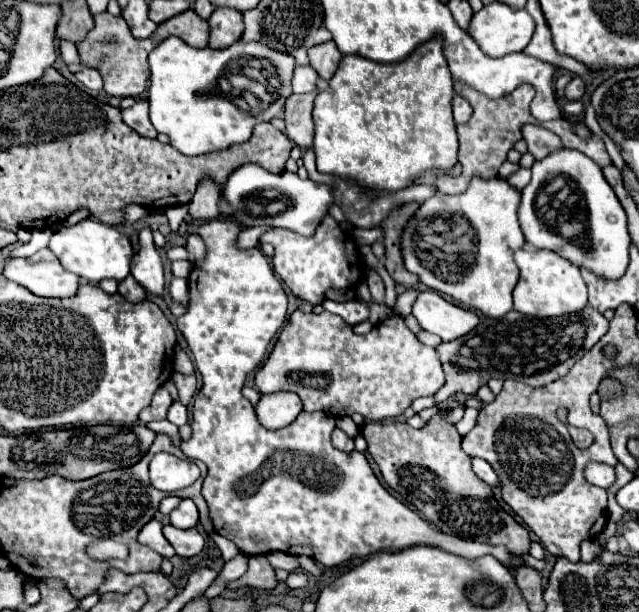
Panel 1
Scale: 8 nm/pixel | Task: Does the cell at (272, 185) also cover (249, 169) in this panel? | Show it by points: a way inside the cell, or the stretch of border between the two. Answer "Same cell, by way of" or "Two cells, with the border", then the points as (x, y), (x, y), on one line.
Same cell, by way of (261, 179)

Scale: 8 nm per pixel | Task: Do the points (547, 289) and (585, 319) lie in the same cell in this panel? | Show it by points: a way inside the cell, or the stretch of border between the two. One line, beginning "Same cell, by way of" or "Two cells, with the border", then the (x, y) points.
Two cells, with the border (513, 309), (517, 310), (518, 312), (524, 313), (526, 316), (553, 318), (580, 312), (581, 309), (584, 309), (588, 305)

